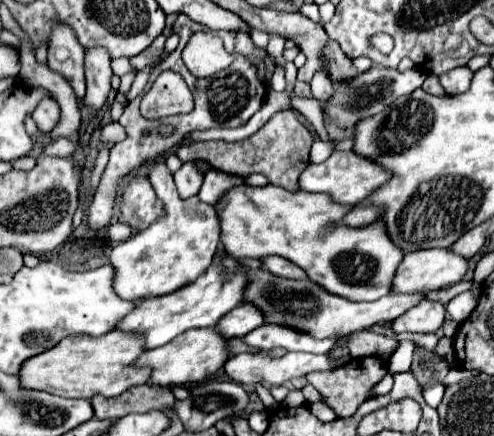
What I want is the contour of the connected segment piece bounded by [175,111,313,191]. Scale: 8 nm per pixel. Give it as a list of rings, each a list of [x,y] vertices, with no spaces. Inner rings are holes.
[[[283,111],[273,115],[255,135],[225,143],[225,141],[209,141],[209,143],[183,143],[177,145],[177,157],[181,161],[205,161],[213,169],[227,171],[231,175],[247,177],[251,173],[263,173],[269,177],[269,183],[279,185],[287,191],[297,191],[299,185],[299,167],[301,171],[309,165],[309,149],[311,149],[313,137],[311,133],[297,121],[295,113]],[[301,159],[301,161],[299,161]]]

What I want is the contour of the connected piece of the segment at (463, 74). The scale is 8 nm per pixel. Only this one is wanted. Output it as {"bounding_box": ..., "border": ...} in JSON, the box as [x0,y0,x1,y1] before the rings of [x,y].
{"bounding_box":[439,67,473,95],"border":[[[455,67],[453,71],[445,71],[445,75],[439,75],[439,81],[449,95],[465,93],[471,85],[471,79],[473,71],[469,67]]]}

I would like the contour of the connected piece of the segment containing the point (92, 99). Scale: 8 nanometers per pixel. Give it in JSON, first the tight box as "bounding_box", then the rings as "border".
{"bounding_box":[83,49,111,111],"border":[[[89,49],[85,53],[85,77],[87,77],[87,95],[83,103],[99,111],[111,91],[111,57],[103,49]]]}

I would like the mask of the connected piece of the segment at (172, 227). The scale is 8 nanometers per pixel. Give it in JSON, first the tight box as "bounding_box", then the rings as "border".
{"bounding_box":[109,161,219,301],"border":[[[155,161],[149,171],[149,181],[157,197],[165,203],[167,215],[145,231],[117,243],[109,253],[109,265],[115,271],[113,289],[121,295],[121,299],[129,301],[161,297],[193,283],[207,271],[219,245],[219,219],[215,209],[197,197],[181,199],[173,183],[173,173],[165,161]]]}

